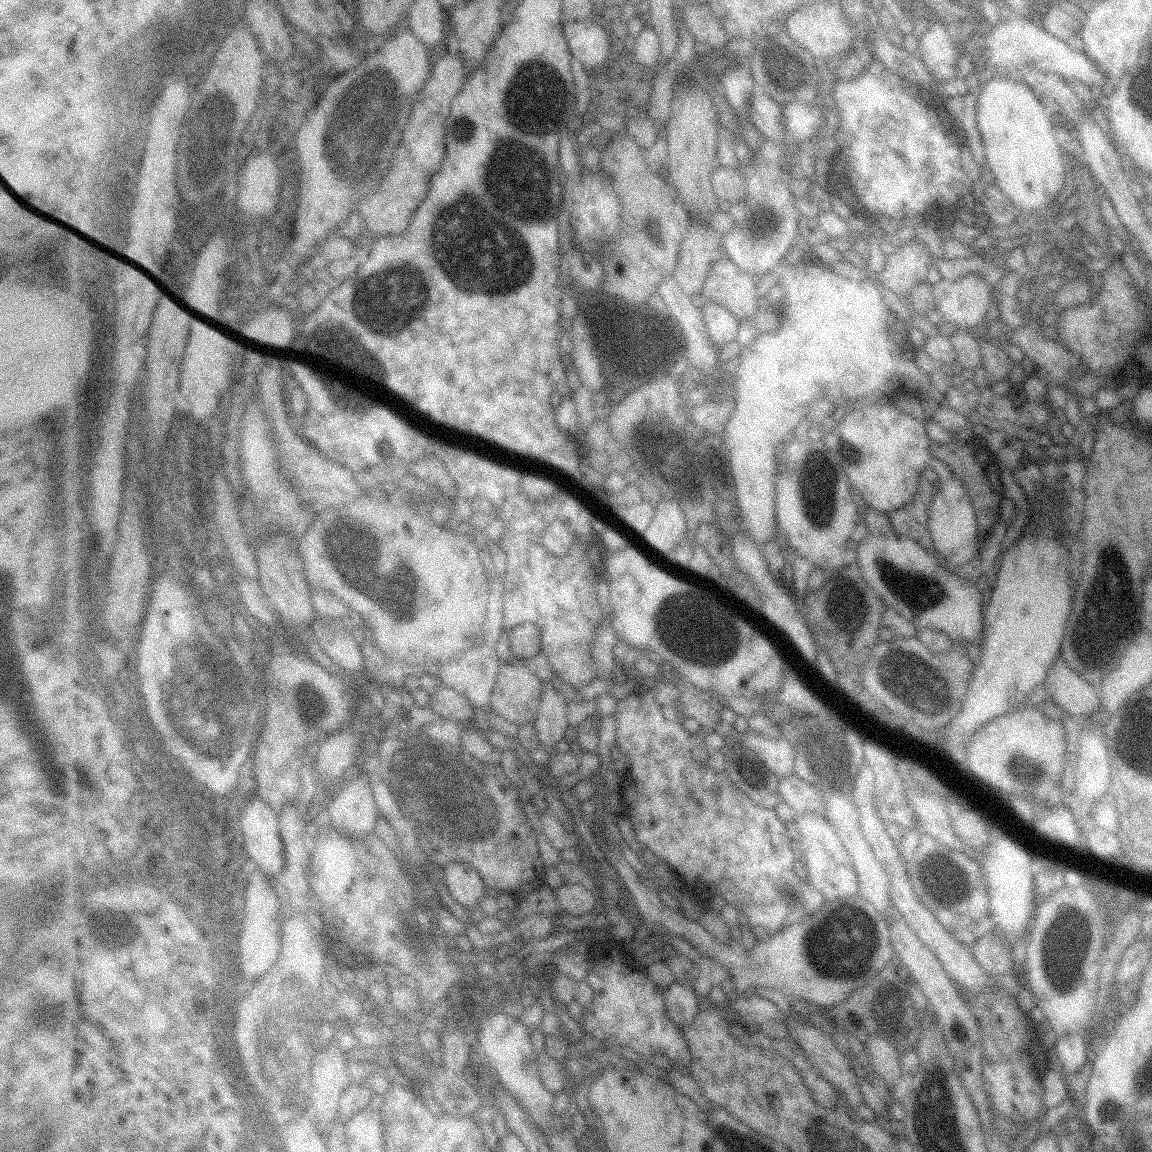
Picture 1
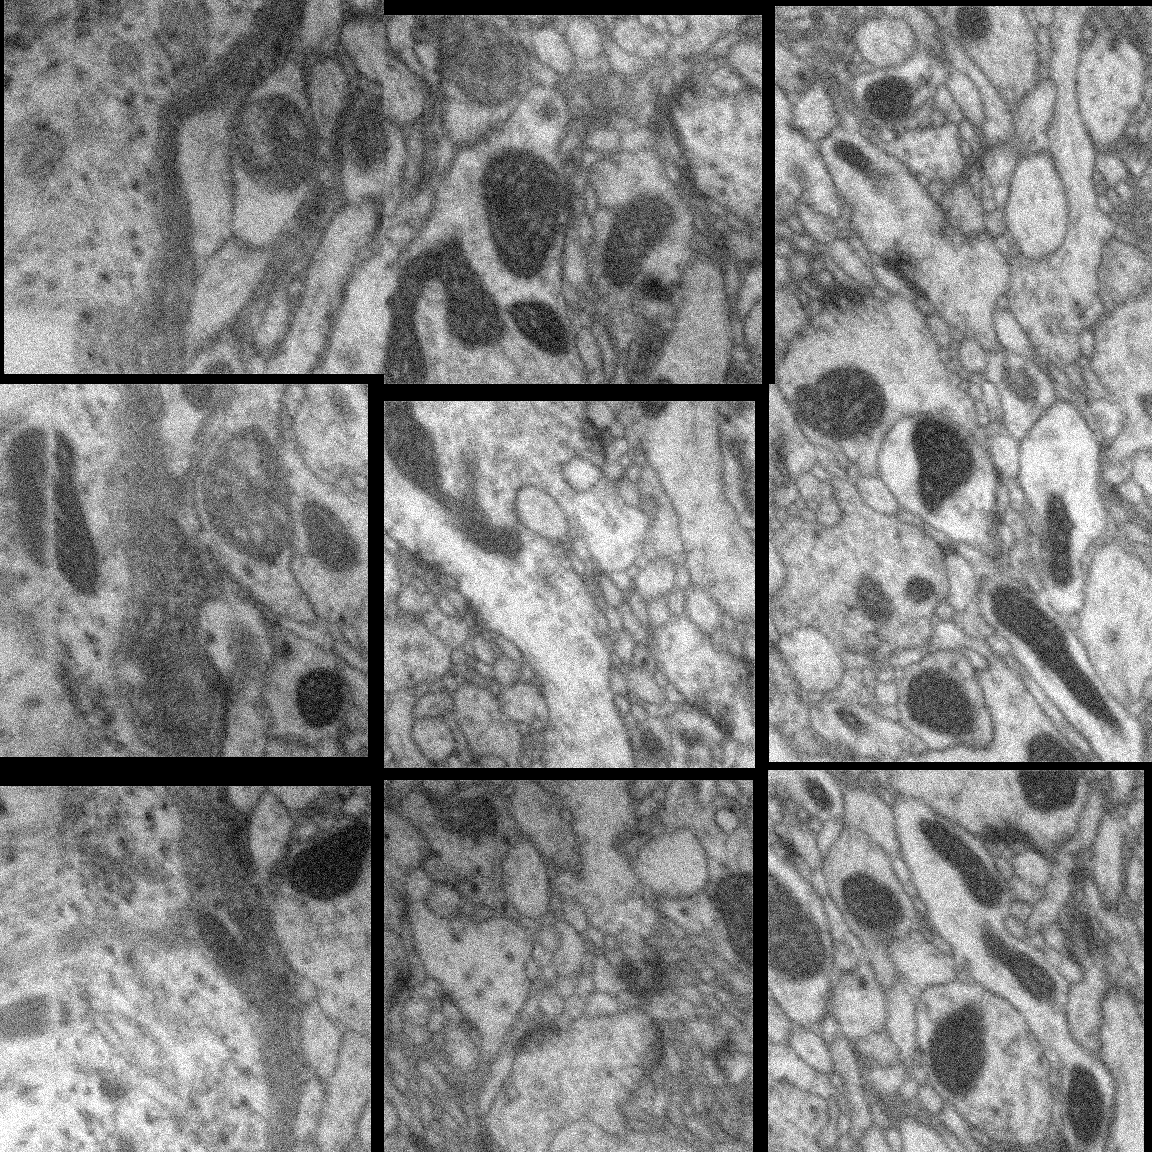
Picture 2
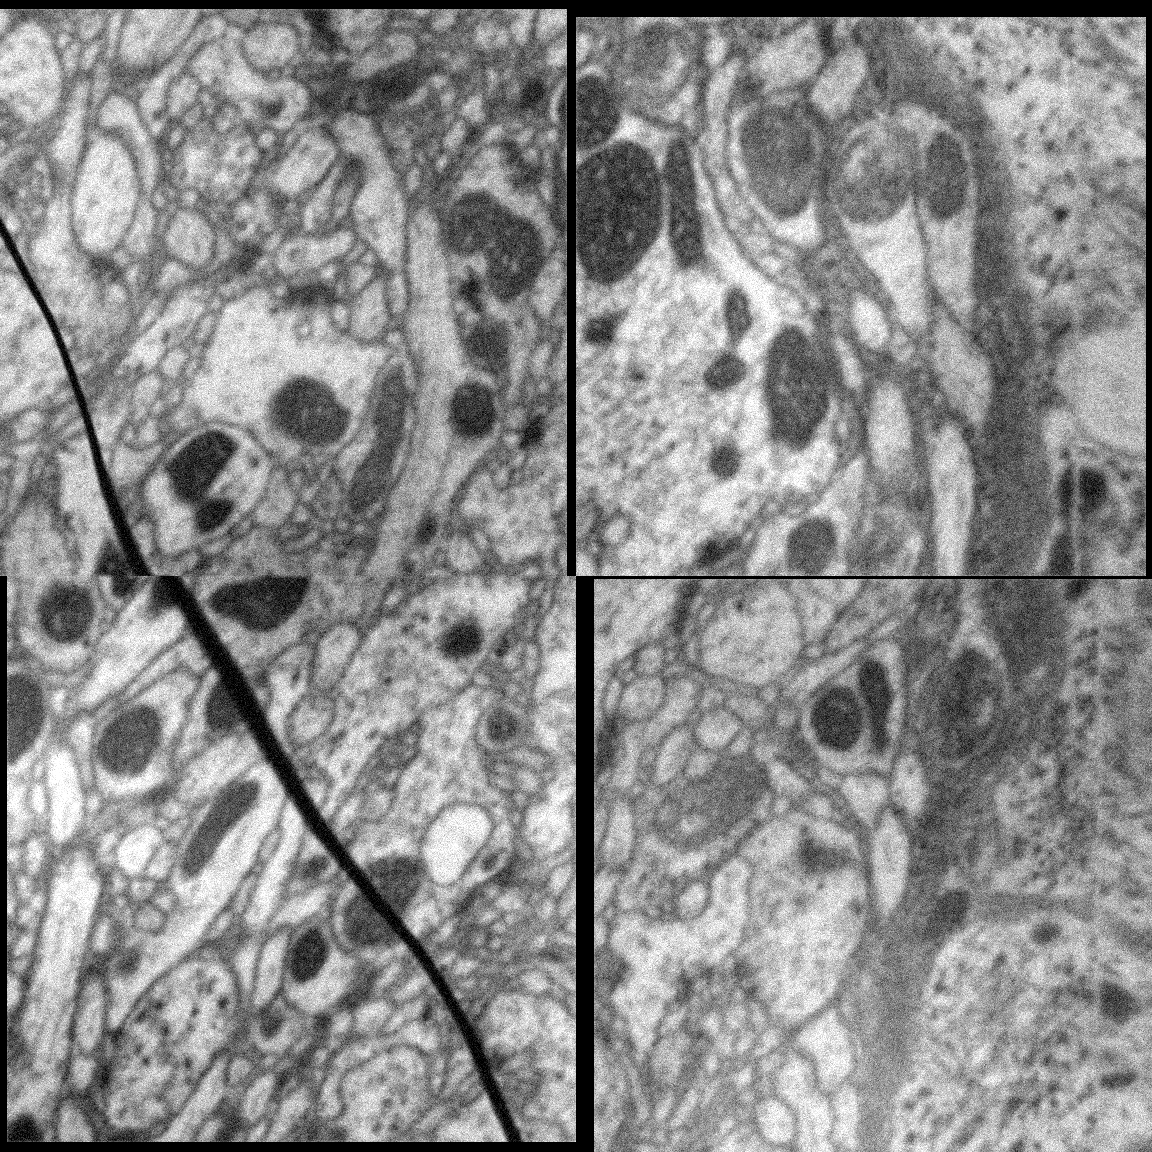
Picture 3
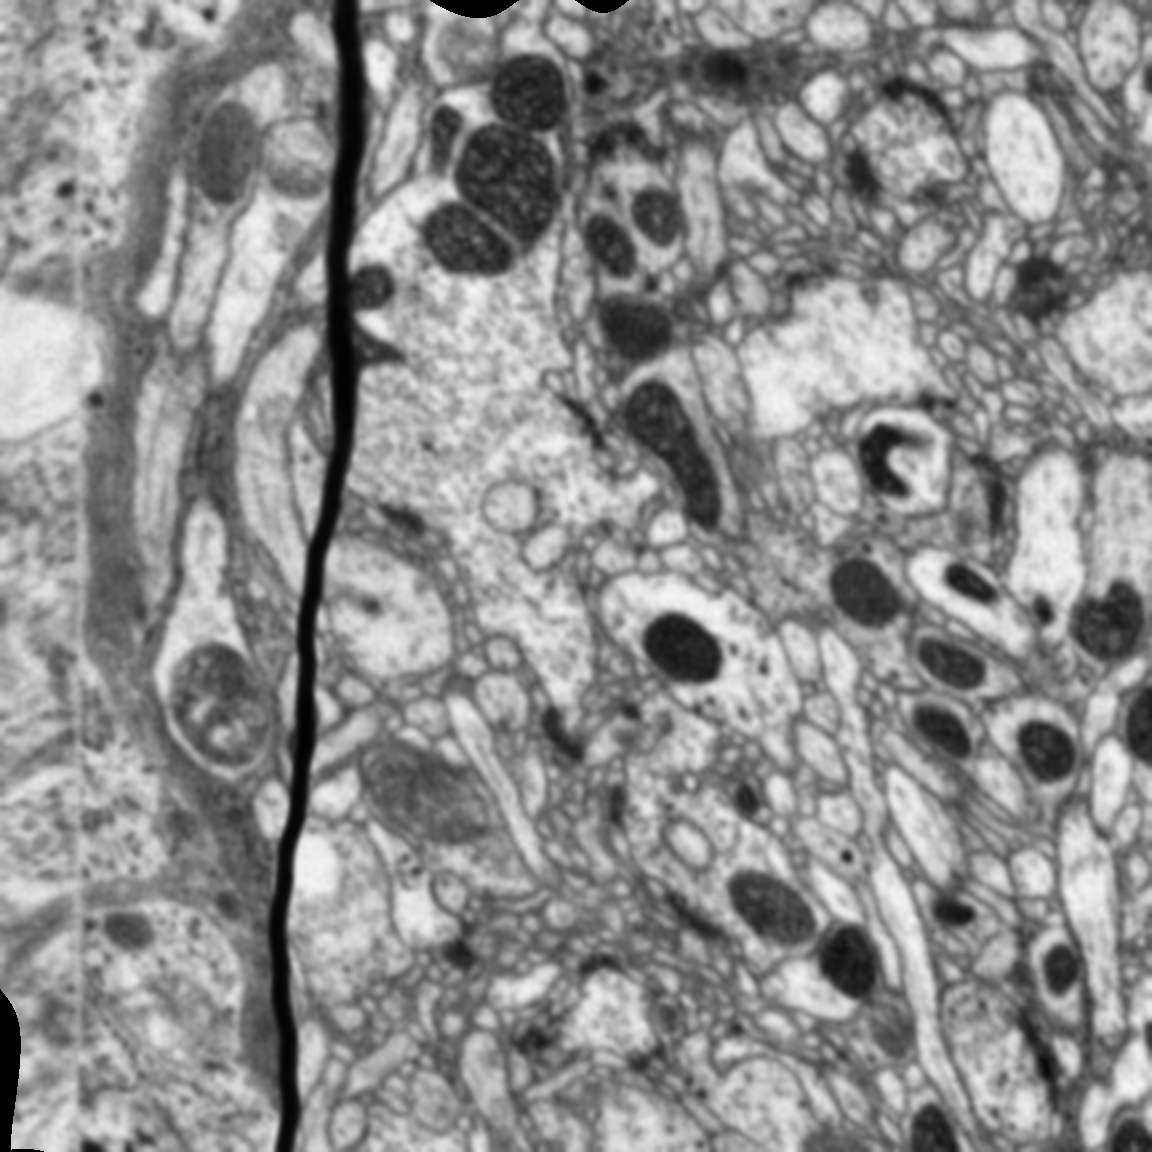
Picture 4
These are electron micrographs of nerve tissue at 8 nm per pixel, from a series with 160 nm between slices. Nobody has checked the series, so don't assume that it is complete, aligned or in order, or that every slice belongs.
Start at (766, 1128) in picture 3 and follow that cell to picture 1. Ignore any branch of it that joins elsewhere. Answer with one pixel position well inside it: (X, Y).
(366, 1135)

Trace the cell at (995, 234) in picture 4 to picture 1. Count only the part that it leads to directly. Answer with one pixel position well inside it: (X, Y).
(965, 302)

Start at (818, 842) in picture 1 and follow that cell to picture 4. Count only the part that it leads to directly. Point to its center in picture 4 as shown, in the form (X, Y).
(838, 893)

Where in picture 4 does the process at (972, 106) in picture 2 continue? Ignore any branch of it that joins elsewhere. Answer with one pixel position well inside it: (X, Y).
(949, 70)

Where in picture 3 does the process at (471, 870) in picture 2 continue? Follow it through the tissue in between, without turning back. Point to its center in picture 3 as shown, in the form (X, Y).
(682, 830)

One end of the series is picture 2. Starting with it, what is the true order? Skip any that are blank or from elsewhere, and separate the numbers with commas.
2, 3, 4, 1

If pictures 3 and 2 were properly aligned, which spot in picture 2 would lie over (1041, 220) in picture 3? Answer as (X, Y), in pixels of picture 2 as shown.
(107, 192)

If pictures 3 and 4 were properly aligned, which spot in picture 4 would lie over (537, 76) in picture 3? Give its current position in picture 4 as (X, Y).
(589, 64)

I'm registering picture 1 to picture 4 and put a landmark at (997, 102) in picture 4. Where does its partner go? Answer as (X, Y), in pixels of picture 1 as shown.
(997, 106)

